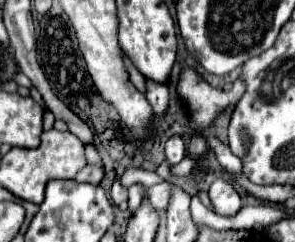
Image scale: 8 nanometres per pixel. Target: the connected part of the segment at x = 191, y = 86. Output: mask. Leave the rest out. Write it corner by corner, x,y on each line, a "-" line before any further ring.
183,69
177,93
189,107
193,127
207,127
211,121
217,119
217,113
221,109
241,99
241,95
245,93
245,83
241,83
241,79
235,79
229,91
217,91
201,81
193,69

